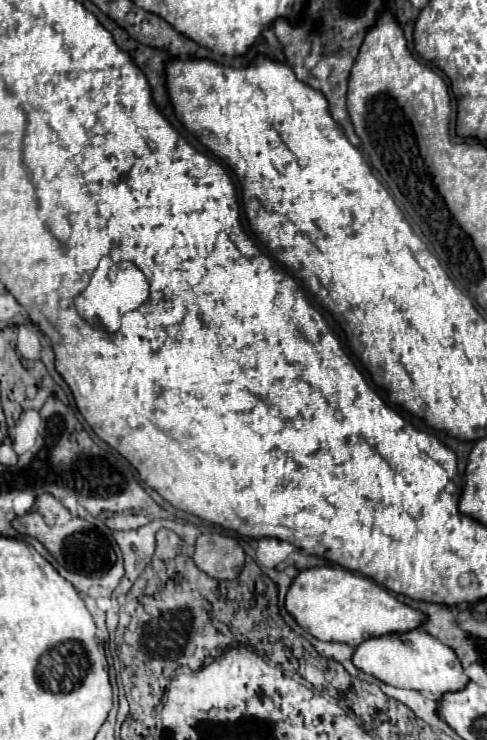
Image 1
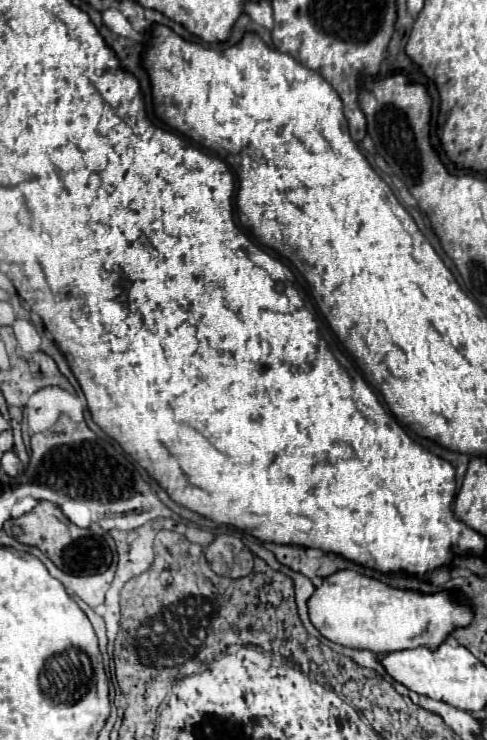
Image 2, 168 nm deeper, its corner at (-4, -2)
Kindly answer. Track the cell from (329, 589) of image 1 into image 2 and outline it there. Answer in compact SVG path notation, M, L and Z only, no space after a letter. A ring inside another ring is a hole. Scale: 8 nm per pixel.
M340 570L324 578L322 586L308 600L308 610L312 624L324 638L380 656L418 646L436 650L454 626L466 626L470 622L470 606L458 606L446 590L436 594L400 590L354 570Z

